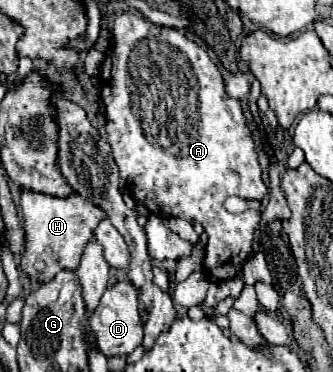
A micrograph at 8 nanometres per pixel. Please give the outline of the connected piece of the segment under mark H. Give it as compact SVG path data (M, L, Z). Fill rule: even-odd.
M23 190L21 192L21 212L23 212L23 230L25 230L25 250L21 256L21 270L35 284L45 284L55 278L61 270L75 272L83 248L93 240L93 230L99 220L105 218L105 212L93 206L79 194L67 198L55 198L47 194L37 194Z

